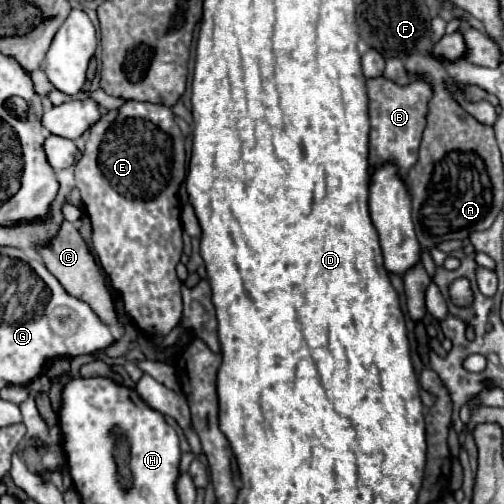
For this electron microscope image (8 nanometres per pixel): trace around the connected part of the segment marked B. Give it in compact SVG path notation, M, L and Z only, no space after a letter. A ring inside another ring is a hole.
M377 77L367 79L367 91L369 91L369 119L371 119L371 133L369 133L371 171L385 161L395 161L399 165L401 177L407 177L407 171L417 163L417 149L425 129L427 103L433 95L433 89L423 81L411 81L407 87L399 87L385 77Z

